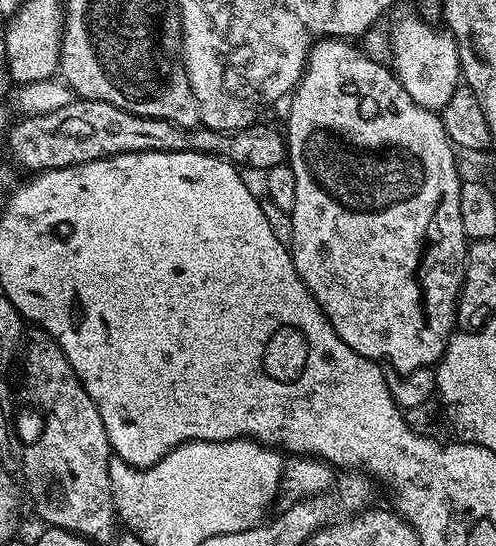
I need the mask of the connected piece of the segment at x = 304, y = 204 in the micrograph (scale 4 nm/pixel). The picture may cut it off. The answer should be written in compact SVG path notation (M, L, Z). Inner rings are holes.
M320 39L311 46L311 54L307 57L307 68L303 70L302 77L299 78L299 84L293 90L293 96L290 98L291 110L287 113L287 131L285 130L286 140L286 158L289 160L291 170L293 171L293 179L297 183L297 199L293 203L289 220L291 220L291 241L289 237L289 248L291 258L297 267L297 275L301 275L301 279L305 283L305 287L309 287L309 291L315 296L315 301L322 307L323 313L327 317L327 322L333 327L333 331L337 331L337 335L346 345L353 347L353 351L357 351L357 355L362 357L370 357L372 361L389 364L395 368L396 374L402 375L411 373L414 369L431 367L438 362L439 358L447 349L447 346L453 336L453 330L457 325L457 302L459 300L459 291L463 288L463 276L467 270L467 246L469 238L465 235L463 224L461 223L461 187L463 181L459 177L459 165L455 162L456 146L452 145L451 140L447 138L447 133L443 129L443 118L438 112L419 106L414 101L405 87L402 86L395 73L386 65L381 65L374 61L371 57L366 57L359 49L354 49L352 42L347 39ZM427 253L427 257L431 260L431 265L427 265L423 269L423 278L415 277L419 273L419 268L423 265L423 256Z

